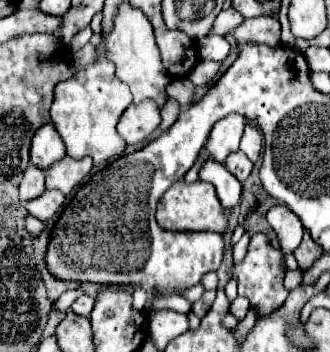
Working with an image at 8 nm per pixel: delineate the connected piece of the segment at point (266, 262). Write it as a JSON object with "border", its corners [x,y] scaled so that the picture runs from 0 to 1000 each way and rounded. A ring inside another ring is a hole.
{"border":[[[767,668],[761,690],[748,702],[742,736],[730,747],[706,747],[706,759],[694,770],[694,787],[718,793],[724,838],[755,849],[761,878],[773,878],[779,906],[791,906],[791,901],[821,895],[827,884],[839,884],[864,861],[864,849],[876,838],[876,827],[858,815],[864,776],[870,776],[870,759],[858,753],[852,707],[827,702],[803,668]]]}

